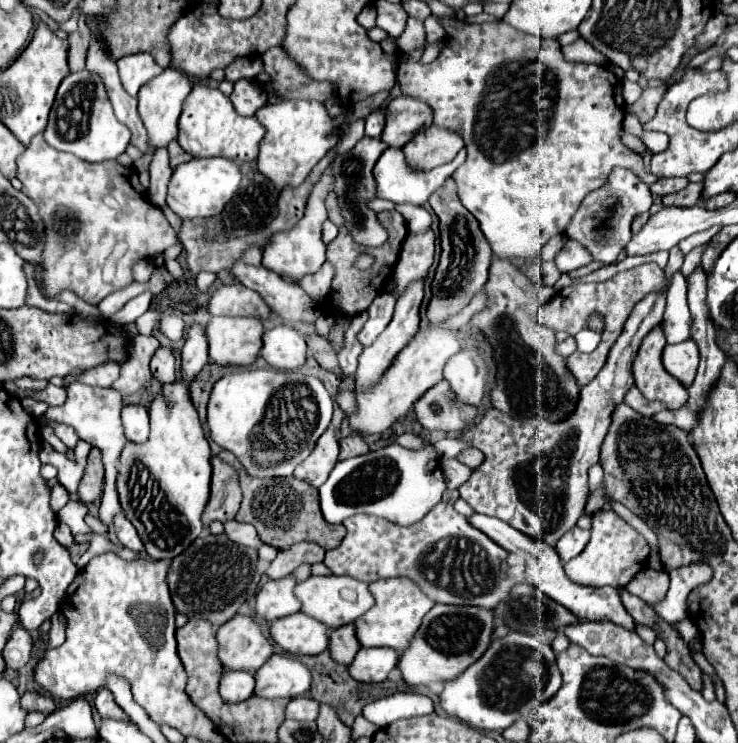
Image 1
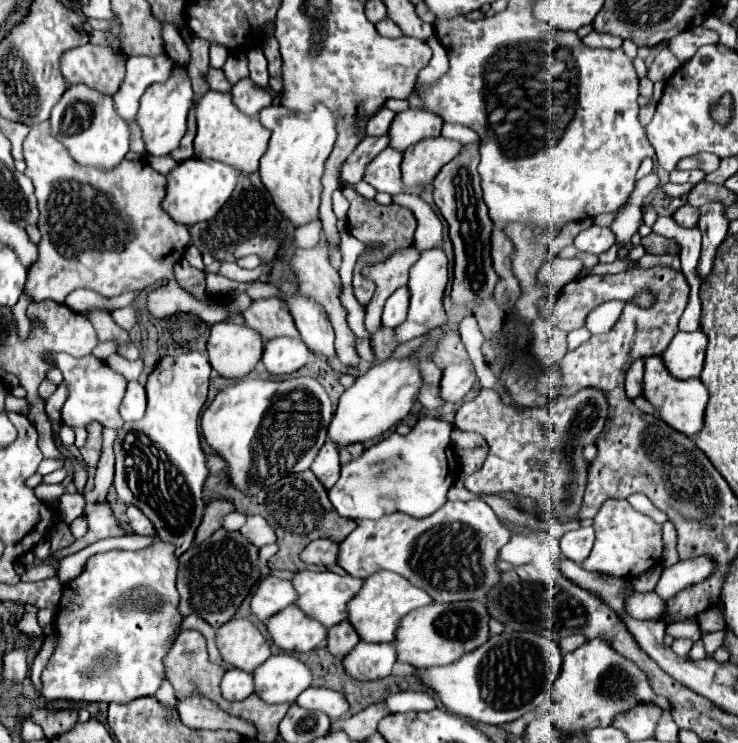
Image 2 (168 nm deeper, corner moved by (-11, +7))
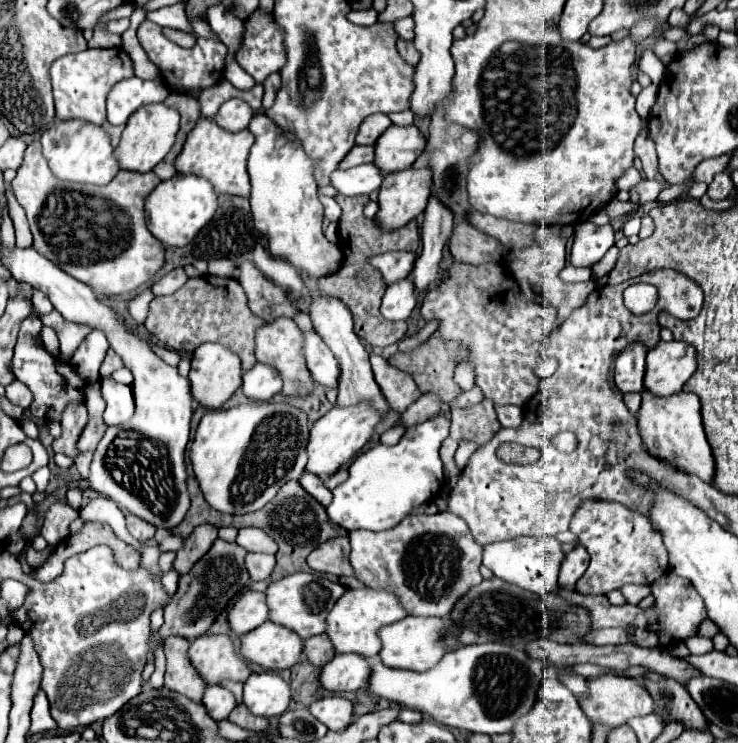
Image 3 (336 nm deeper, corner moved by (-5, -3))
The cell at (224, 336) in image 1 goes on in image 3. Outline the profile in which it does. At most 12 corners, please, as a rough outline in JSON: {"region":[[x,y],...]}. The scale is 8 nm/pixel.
{"region":[[220,343],[192,355],[192,397],[218,409],[242,385],[242,361]]}

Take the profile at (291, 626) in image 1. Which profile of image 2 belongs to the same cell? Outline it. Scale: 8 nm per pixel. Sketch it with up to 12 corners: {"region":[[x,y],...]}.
{"region":[[294,605],[270,617],[274,645],[306,653],[326,641],[326,629]]}

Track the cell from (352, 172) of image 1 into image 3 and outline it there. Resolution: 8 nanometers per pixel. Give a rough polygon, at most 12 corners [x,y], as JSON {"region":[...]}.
{"region":[[356,145],[340,169],[372,163],[374,147]]}

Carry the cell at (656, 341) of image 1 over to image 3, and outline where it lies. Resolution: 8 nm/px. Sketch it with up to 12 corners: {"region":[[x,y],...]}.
{"region":[[642,391],[648,451],[712,481],[714,459],[694,393]]}

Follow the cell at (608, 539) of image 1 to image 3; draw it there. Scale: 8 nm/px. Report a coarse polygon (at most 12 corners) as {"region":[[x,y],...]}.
{"region":[[586,501],[570,531],[590,555],[576,583],[604,595],[668,571],[662,535],[624,505]]}

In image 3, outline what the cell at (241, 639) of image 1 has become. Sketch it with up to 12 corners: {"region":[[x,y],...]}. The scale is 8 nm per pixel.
{"region":[[228,635],[190,643],[190,661],[212,685],[252,673]]}

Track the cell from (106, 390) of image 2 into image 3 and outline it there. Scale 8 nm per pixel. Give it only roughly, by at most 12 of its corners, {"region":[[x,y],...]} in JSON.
{"region":[[38,317],[22,321],[12,359],[34,419],[62,421],[86,381],[44,349]]}

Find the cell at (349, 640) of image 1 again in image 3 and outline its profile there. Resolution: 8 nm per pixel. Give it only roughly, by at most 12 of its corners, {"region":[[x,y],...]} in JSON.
{"region":[[326,633],[304,641],[304,655],[316,667],[334,659]]}

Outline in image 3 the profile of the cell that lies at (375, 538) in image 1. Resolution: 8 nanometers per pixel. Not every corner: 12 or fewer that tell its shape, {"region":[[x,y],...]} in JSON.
{"region":[[454,513],[350,531],[350,565],[410,615],[444,617],[482,581]]}

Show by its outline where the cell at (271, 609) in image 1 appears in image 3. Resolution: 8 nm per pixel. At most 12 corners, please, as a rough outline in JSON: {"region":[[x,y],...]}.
{"region":[[246,591],[228,611],[234,633],[268,619],[266,595]]}

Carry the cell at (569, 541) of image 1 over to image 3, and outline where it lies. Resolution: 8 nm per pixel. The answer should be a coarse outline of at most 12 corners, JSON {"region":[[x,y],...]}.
{"region":[[576,545],[564,555],[560,585],[574,587],[588,567],[588,551]]}

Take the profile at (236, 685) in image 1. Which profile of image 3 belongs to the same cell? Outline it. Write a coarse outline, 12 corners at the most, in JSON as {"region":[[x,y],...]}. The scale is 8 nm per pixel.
{"region":[[208,685],[204,705],[214,721],[236,707],[234,693],[222,685]]}

